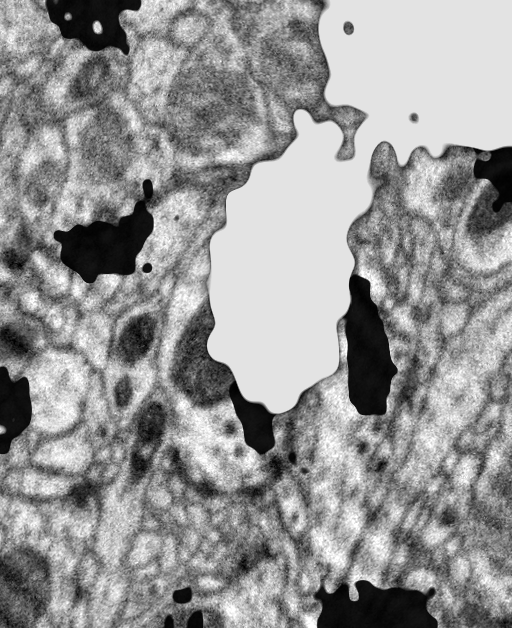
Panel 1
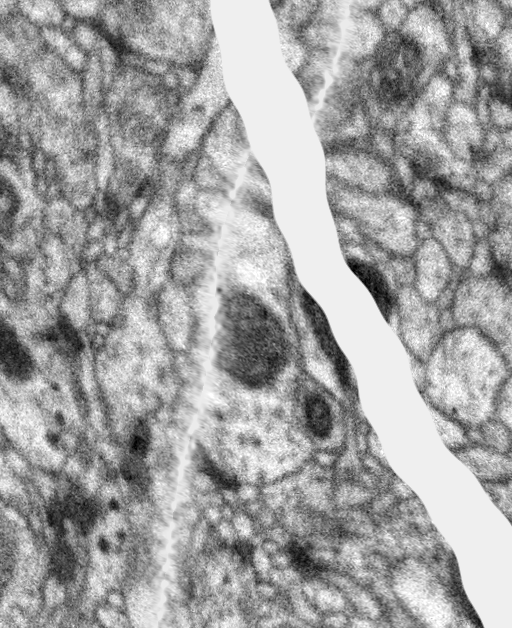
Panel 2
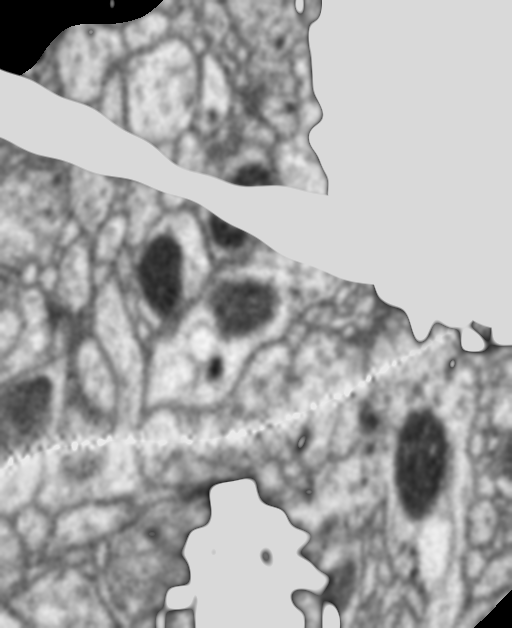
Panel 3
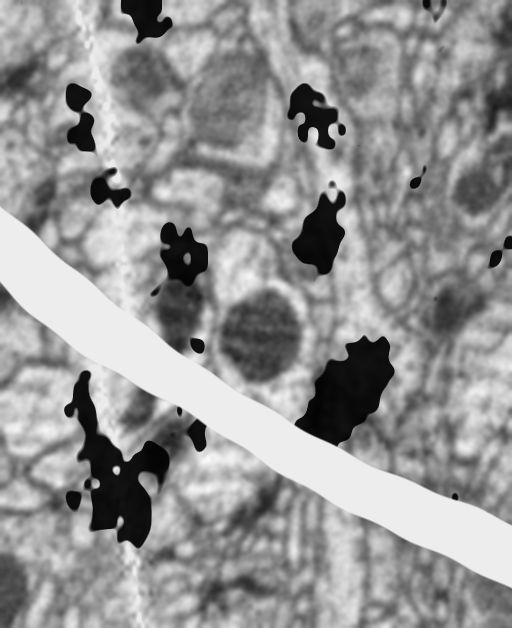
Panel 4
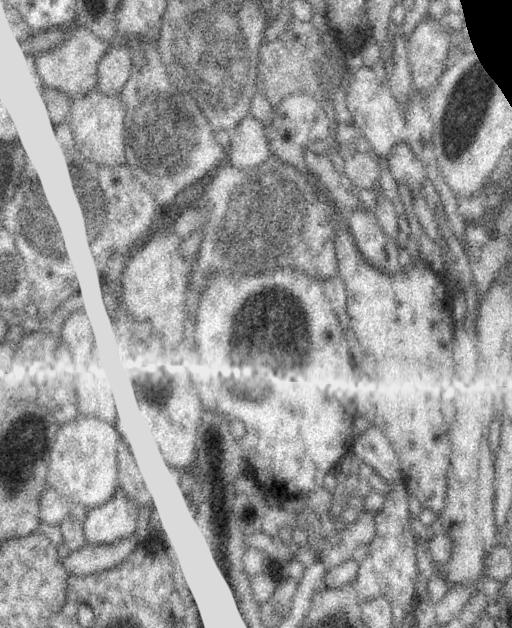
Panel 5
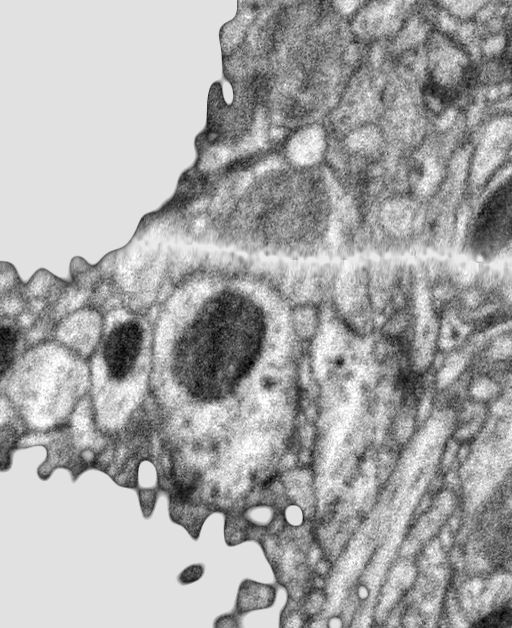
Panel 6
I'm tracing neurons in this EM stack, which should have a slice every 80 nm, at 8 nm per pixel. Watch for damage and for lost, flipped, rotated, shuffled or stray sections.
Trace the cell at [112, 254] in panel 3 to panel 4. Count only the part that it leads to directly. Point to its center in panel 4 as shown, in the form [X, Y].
[101, 245]

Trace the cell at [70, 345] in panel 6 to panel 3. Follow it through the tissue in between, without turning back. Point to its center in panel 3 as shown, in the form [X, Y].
[142, 201]

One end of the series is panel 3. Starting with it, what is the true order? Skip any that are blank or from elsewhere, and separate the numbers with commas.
3, 2, 4, 1, 5, 6

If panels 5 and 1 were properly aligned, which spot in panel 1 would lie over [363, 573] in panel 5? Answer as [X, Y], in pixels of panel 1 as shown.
[237, 593]

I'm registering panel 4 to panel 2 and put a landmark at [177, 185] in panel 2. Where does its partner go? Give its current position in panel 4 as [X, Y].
[317, 177]

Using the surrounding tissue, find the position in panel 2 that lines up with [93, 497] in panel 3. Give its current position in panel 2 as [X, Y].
[225, 109]

